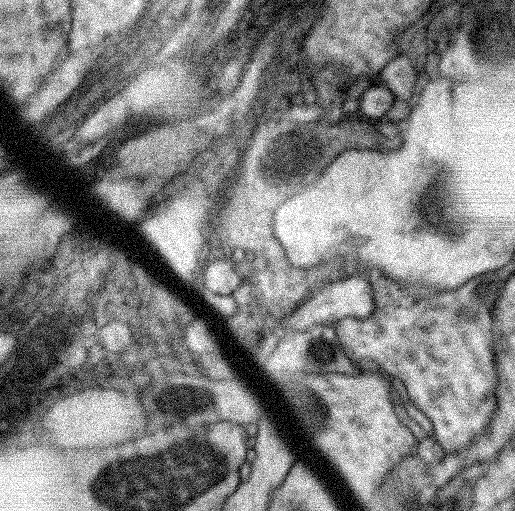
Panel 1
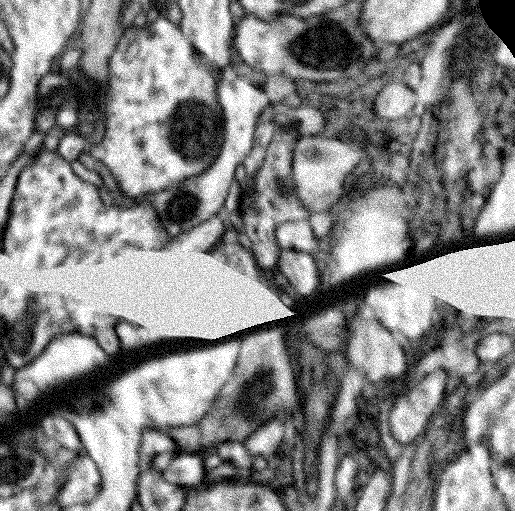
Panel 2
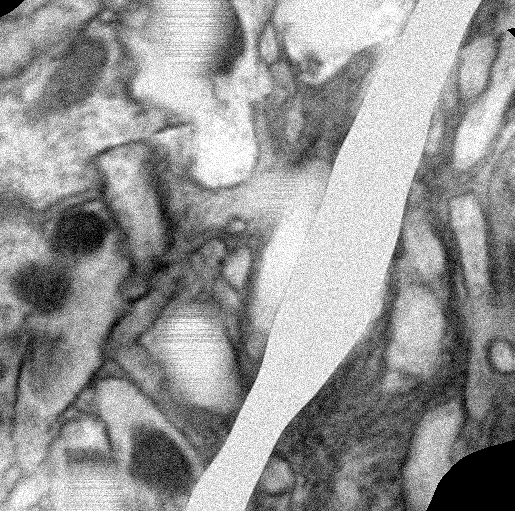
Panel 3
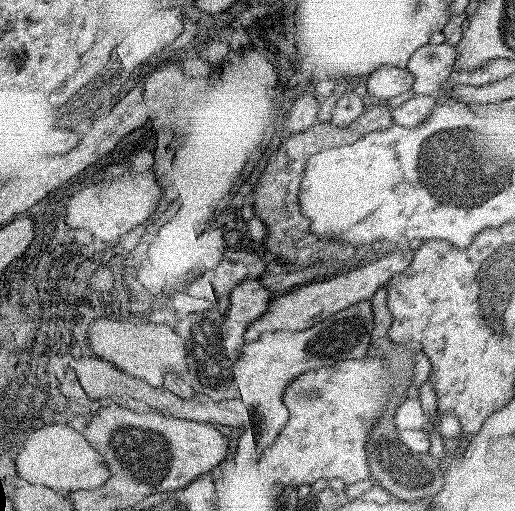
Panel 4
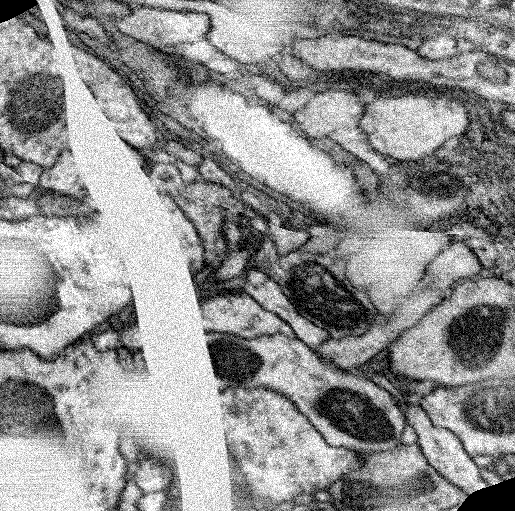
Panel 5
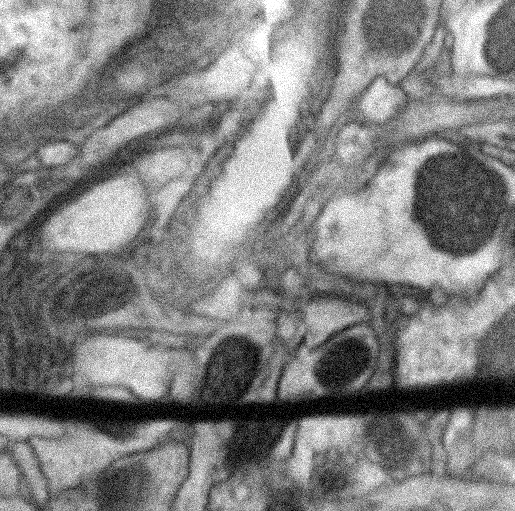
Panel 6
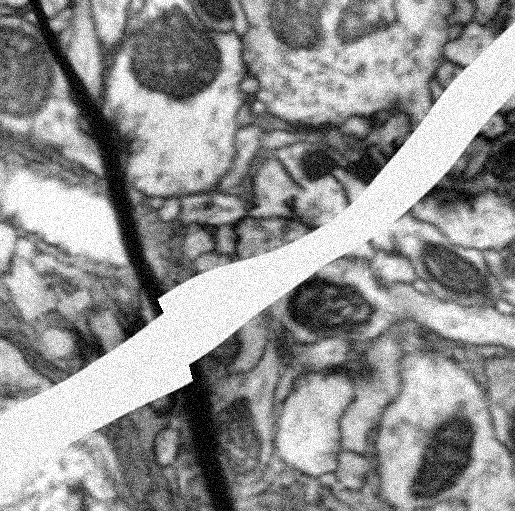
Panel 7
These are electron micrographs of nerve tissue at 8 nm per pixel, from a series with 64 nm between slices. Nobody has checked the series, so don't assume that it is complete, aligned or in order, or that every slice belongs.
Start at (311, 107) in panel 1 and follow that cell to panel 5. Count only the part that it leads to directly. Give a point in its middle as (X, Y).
(208, 170)

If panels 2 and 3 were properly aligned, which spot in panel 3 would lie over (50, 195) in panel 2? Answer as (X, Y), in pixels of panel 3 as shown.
(5, 150)

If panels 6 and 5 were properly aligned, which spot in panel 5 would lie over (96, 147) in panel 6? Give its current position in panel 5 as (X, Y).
(400, 60)

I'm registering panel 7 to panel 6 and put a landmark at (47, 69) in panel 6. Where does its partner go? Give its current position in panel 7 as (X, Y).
(89, 463)

